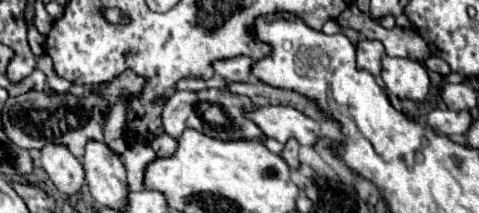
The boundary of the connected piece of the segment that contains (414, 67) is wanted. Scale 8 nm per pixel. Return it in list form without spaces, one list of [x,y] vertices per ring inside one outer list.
[[[385,55],[381,77],[385,81],[387,91],[397,95],[399,99],[423,101],[429,93],[429,75],[419,61],[393,59]]]

